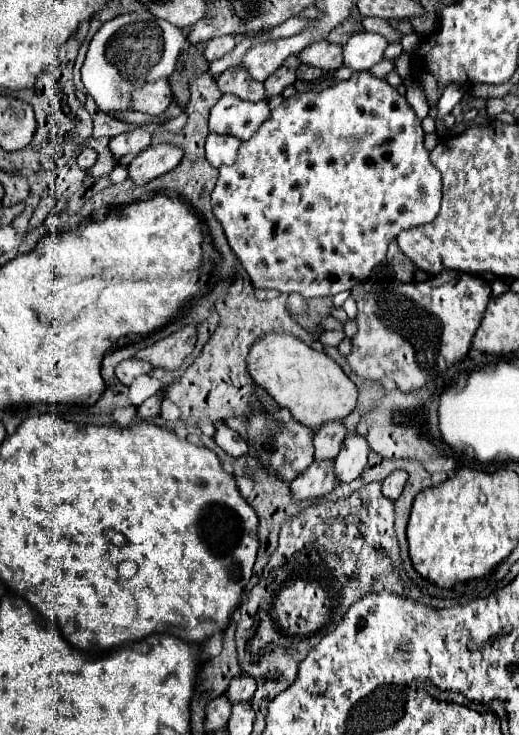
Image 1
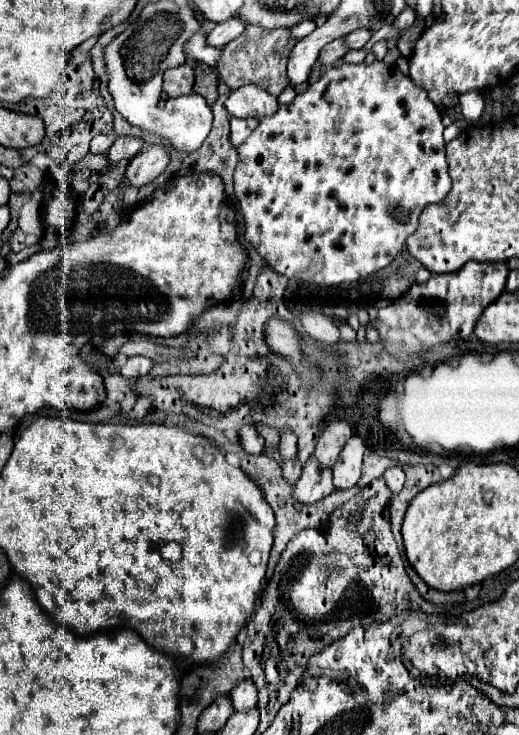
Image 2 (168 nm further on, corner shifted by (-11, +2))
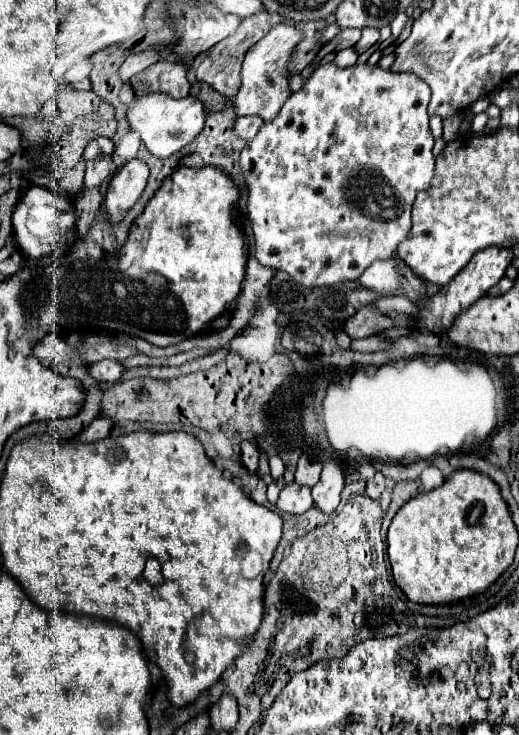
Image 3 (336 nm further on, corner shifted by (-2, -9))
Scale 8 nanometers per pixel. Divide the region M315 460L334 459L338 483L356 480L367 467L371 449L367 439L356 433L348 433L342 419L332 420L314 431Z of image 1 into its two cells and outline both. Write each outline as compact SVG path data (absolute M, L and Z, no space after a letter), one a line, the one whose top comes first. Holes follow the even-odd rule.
M342 419L329 421L314 431L315 460L336 459L347 436L347 427Z
M348 433L339 455L334 459L338 483L350 483L356 480L367 467L367 459L371 451L367 439L360 434Z

